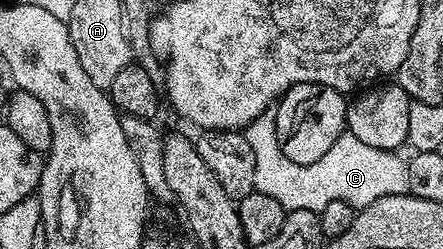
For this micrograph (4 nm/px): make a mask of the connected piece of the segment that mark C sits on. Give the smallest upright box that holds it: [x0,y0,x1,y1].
[246,110,409,213]

